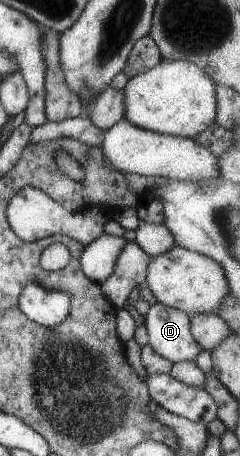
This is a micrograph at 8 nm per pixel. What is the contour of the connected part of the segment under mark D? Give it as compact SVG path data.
M157 302L145 315L145 327L155 353L169 361L194 361L203 350L191 333L191 317L186 311Z

